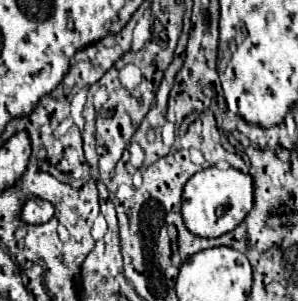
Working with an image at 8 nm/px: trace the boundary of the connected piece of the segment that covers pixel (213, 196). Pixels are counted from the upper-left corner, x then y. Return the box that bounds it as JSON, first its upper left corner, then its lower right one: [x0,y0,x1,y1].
[183,166,255,238]

